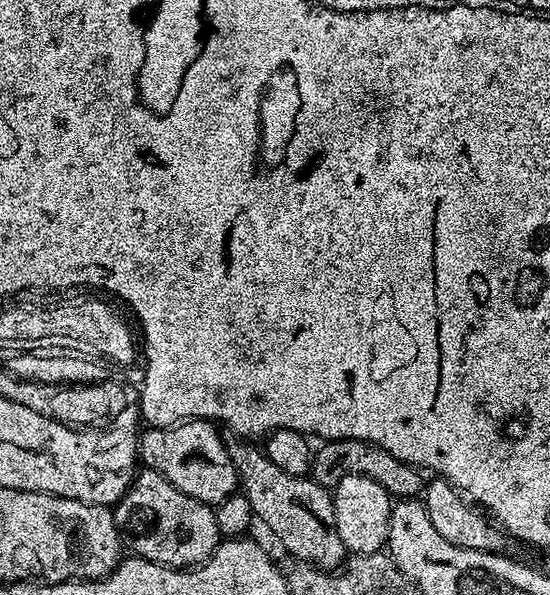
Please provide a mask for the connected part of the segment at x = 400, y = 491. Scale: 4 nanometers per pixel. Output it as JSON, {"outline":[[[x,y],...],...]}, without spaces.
{"outline":[[[329,440],[319,446],[321,448],[317,447],[312,453],[310,478],[323,488],[335,489],[337,482],[347,476],[369,476],[393,498],[416,498],[426,483],[425,477],[420,477],[423,475],[413,465],[394,458],[394,454],[365,440]]]}

